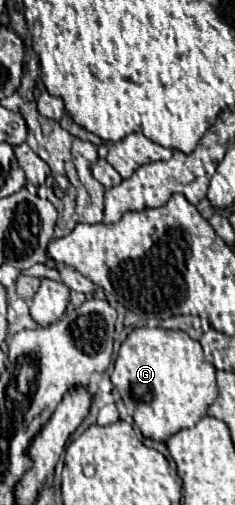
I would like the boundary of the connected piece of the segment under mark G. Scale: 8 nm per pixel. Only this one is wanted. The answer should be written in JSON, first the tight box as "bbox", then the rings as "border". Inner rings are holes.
{"bbox":[110,326,218,442],"border":[[[140,326],[122,342],[110,378],[144,438],[166,442],[178,430],[192,428],[206,416],[206,408],[218,396],[214,372],[216,368],[204,356],[200,342],[182,330]]]}

